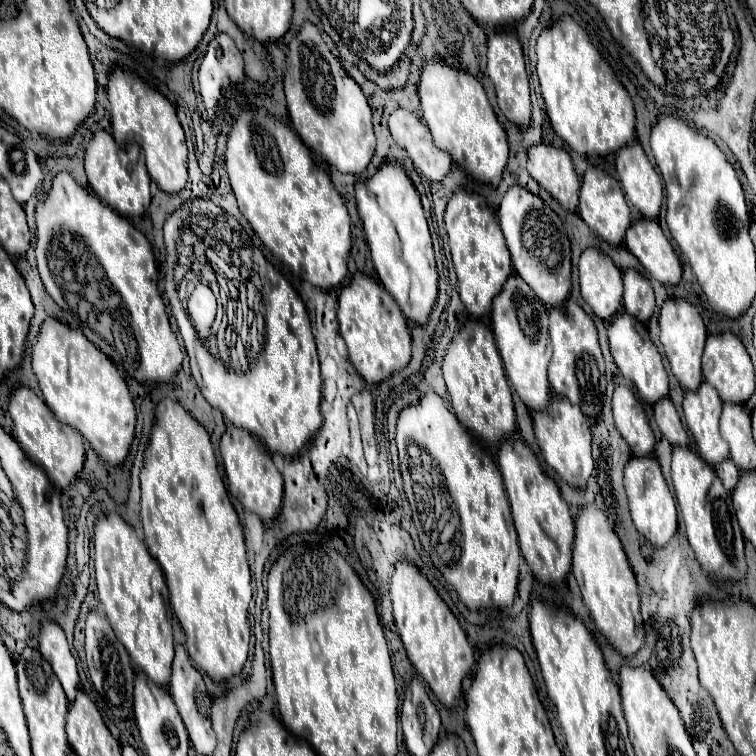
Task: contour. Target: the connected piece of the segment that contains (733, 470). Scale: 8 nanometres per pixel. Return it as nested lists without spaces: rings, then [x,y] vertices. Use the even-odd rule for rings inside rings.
[[[730,458],[722,460],[722,462],[718,464],[718,468],[714,468],[714,472],[716,472],[716,476],[722,480],[722,484],[724,484],[726,490],[734,490],[734,488],[736,488],[738,478],[740,478],[740,472],[738,472],[736,464],[734,464]]]

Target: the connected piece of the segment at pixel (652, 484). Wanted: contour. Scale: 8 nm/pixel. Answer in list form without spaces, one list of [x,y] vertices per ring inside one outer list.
[[[654,456],[630,458],[630,462],[626,464],[626,470],[624,470],[624,488],[628,494],[630,514],[632,514],[636,530],[646,540],[650,540],[654,546],[666,546],[670,542],[670,538],[676,534],[678,510],[676,510],[674,496],[666,486],[666,480],[662,476],[658,460]]]

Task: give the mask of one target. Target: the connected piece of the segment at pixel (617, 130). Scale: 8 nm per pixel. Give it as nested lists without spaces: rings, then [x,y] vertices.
[[[570,16],[544,28],[536,44],[536,74],[554,132],[584,156],[608,156],[634,140],[634,106],[612,72],[610,64],[592,44],[586,30]]]

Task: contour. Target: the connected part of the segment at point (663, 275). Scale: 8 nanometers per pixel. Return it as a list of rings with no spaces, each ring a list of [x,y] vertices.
[[[640,218],[624,238],[626,248],[642,262],[642,266],[662,284],[678,284],[682,278],[680,260],[664,236],[658,220]]]

